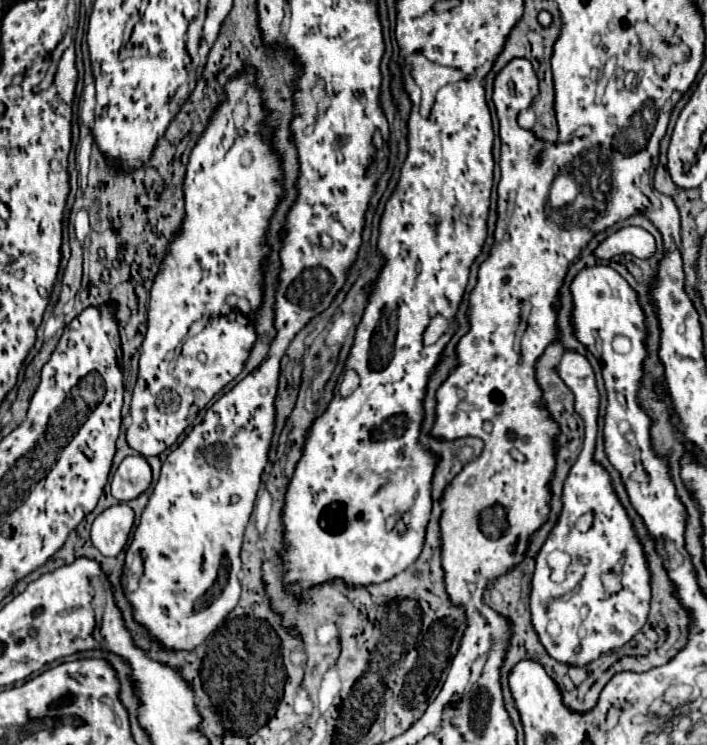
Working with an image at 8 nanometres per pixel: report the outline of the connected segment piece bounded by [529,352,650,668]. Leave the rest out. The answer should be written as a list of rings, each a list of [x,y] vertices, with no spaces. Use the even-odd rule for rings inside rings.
[[[566,352],[558,366],[556,366],[558,376],[564,380],[564,384],[574,392],[574,410],[576,414],[582,418],[584,422],[584,441],[582,450],[570,472],[568,478],[564,480],[562,486],[562,512],[560,518],[554,526],[554,530],[550,532],[548,540],[544,542],[542,550],[538,552],[536,558],[536,570],[534,570],[534,580],[532,580],[532,596],[530,596],[530,614],[532,614],[532,626],[542,642],[542,646],[546,648],[546,652],[560,664],[568,664],[568,666],[588,666],[588,662],[594,662],[596,658],[600,658],[600,654],[606,654],[610,650],[618,650],[620,646],[624,646],[628,640],[632,640],[636,636],[636,632],[640,632],[640,628],[646,622],[648,616],[648,602],[650,602],[650,574],[648,574],[648,564],[642,552],[642,544],[638,542],[630,518],[626,514],[626,510],[622,508],[618,496],[612,490],[610,484],[610,476],[608,472],[598,466],[594,462],[594,450],[596,444],[596,432],[598,432],[598,390],[596,390],[596,380],[594,380],[594,372],[588,368],[588,360],[576,352]],[[596,510],[600,510],[600,522],[596,522]],[[554,550],[568,550],[568,554],[576,554],[576,556],[586,556],[590,562],[586,566],[580,566],[576,562],[576,566],[572,568],[572,576],[568,576],[564,582],[552,582],[550,574],[552,568],[546,562],[546,556]],[[612,566],[622,566],[622,578],[620,584],[622,588],[616,594],[606,594],[604,586],[602,586],[602,574],[608,572]]]

